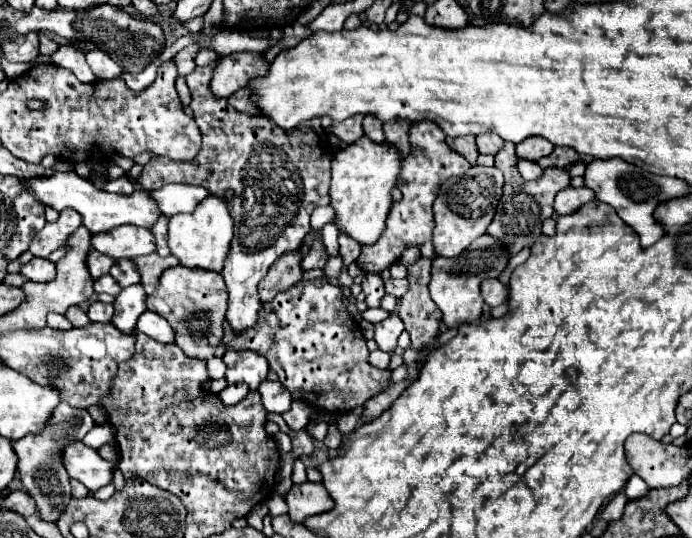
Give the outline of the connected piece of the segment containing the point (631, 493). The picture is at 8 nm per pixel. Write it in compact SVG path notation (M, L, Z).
M633 475L633 477L627 481L627 485L625 485L625 495L627 495L629 499L639 499L639 497L643 497L647 491L649 491L649 487L647 487L645 481L641 481L641 477L637 477L637 475Z

